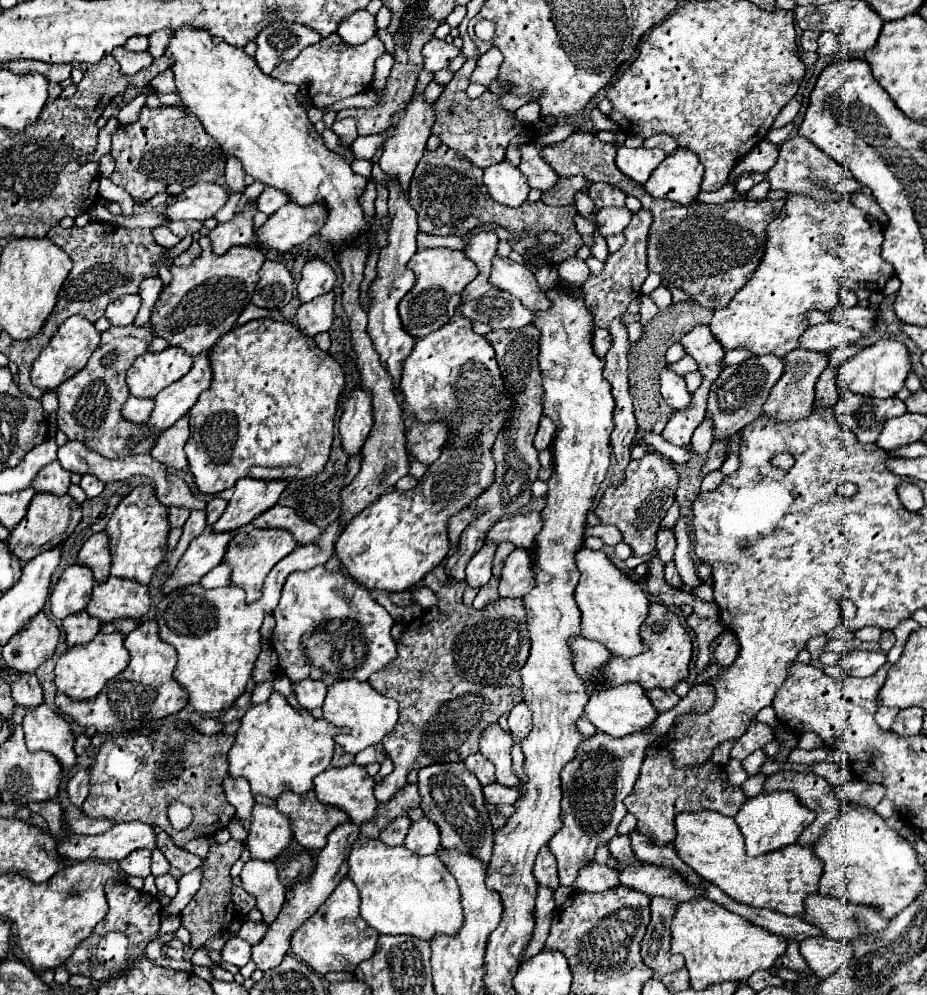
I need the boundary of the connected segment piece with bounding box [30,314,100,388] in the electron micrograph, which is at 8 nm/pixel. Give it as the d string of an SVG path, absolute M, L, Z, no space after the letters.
M78 314L64 320L56 330L56 334L50 338L50 342L42 348L42 352L32 362L32 370L30 370L32 384L38 388L56 388L60 382L72 378L72 374L76 374L80 368L86 366L90 354L98 348L98 344L100 344L100 334L96 332L94 324L88 322L84 316Z

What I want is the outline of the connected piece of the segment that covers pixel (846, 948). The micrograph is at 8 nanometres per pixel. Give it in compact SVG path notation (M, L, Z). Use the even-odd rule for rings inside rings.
M820 936L800 942L800 954L818 978L828 978L854 958L854 948L850 942Z

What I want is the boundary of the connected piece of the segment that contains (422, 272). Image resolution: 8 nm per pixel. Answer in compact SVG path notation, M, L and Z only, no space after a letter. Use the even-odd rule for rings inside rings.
M452 248L418 250L408 264L416 274L416 284L404 296L398 310L404 330L414 338L422 338L434 332L436 328L444 326L446 322L450 322L450 318L454 316L456 308L462 302L464 288L478 276L478 268L474 262L468 262L468 258L464 258L460 250L452 250Z

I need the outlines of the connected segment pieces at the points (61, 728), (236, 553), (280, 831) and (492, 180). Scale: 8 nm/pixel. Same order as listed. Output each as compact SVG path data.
M40 704L36 708L26 708L26 716L22 720L22 728L26 734L26 746L32 752L46 750L54 754L64 770L64 780L68 772L76 764L74 754L74 736L70 732L70 726L64 718L60 718L56 712L52 712L46 704Z
M244 526L240 530L236 530L228 552L226 552L226 560L232 568L232 584L240 586L246 592L246 600L254 602L260 598L262 594L262 582L266 578L266 574L270 572L272 566L276 566L276 562L280 562L284 556L288 556L294 548L298 546L298 542L292 538L292 534L288 530L260 530L260 528L252 528L252 526Z
M256 804L252 808L250 832L248 832L248 848L252 858L256 860L274 860L284 848L290 846L292 828L284 814L276 808Z
M506 160L494 166L488 166L484 170L484 186L488 188L488 194L506 206L518 208L520 204L524 204L524 200L528 198L530 186L526 176L510 166Z

